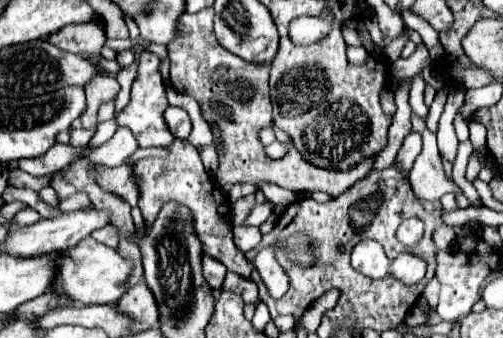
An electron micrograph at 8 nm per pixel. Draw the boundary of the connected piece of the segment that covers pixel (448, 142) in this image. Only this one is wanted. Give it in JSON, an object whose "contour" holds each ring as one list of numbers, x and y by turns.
{"contour":[[464,93,458,95,448,95,448,103,444,107,444,113,440,117,440,127,438,127,438,149,442,159,454,163,456,159,456,149,458,149,458,139,452,127,452,119,454,119,454,103,462,101]]}

